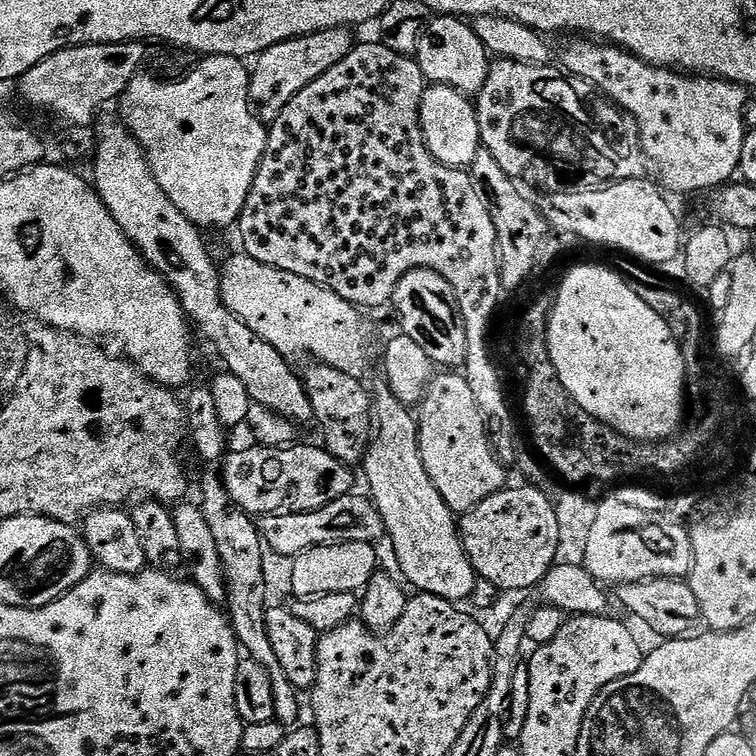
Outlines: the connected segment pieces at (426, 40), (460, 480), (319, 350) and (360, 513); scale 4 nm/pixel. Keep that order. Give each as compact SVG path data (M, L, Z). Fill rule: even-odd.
M443 14L429 21L414 59L422 70L425 81L445 84L465 94L478 94L482 90L490 67L490 53L484 49L482 42L478 42L478 34L474 34L471 23L458 16Z
M452 370L440 375L428 385L418 412L420 453L430 482L434 482L438 494L442 494L442 502L446 502L453 514L463 514L506 487L505 465L492 448L488 425L470 391L470 382Z
M246 254L232 256L225 264L222 264L220 274L220 296L224 299L224 305L258 338L270 342L274 350L278 350L283 356L295 358L295 356L312 356L313 361L334 366L334 370L342 370L342 374L363 377L368 368L368 328L364 325L365 313L356 305L346 302L346 298L338 298L329 288L318 286L306 278L298 278L298 274L290 274L286 270L278 270L274 266L266 266Z
M356 495L343 496L313 512L263 517L259 530L265 545L280 555L295 558L318 546L334 546L346 542L366 542L375 545L376 540L383 541L386 533L382 514L378 514L375 504L367 495Z

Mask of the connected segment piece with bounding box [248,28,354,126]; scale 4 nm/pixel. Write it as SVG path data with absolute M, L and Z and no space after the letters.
M331 28L315 32L309 36L299 36L290 38L286 42L278 42L274 46L267 48L255 57L251 65L248 78L248 98L259 120L263 120L265 125L271 126L282 114L282 110L314 78L322 78L330 66L338 66L346 54L350 54L354 47L353 33L347 28Z

